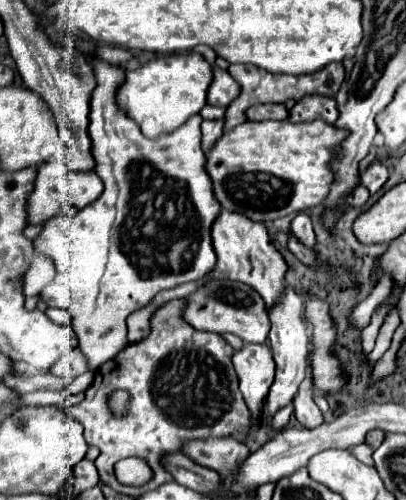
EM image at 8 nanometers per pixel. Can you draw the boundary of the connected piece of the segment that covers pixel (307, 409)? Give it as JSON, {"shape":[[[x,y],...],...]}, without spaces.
{"shape":[[[305,380],[297,392],[297,396],[293,398],[293,406],[295,406],[295,418],[299,420],[299,424],[303,428],[317,428],[323,422],[323,414],[317,408],[317,404],[311,398],[311,384],[309,380]]]}

